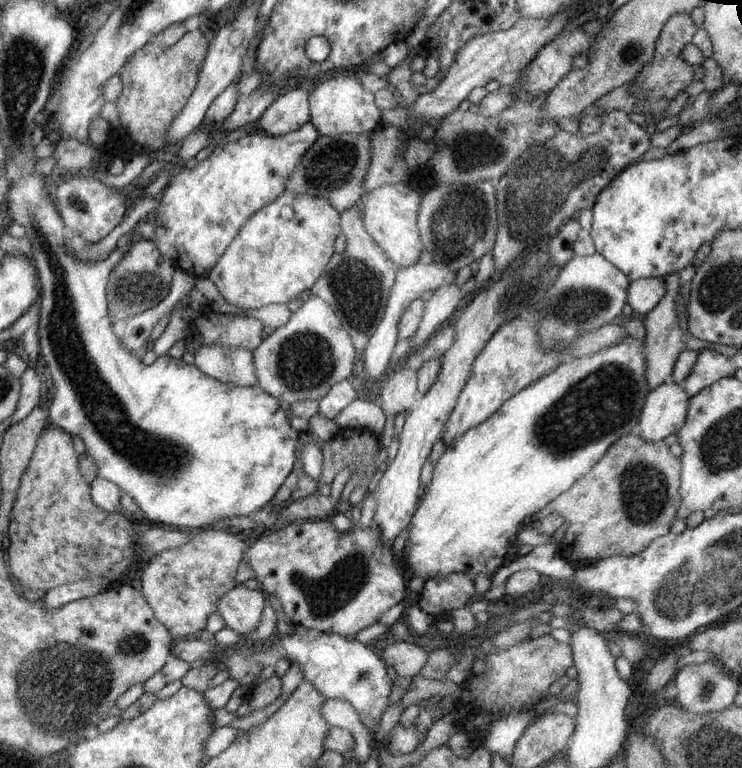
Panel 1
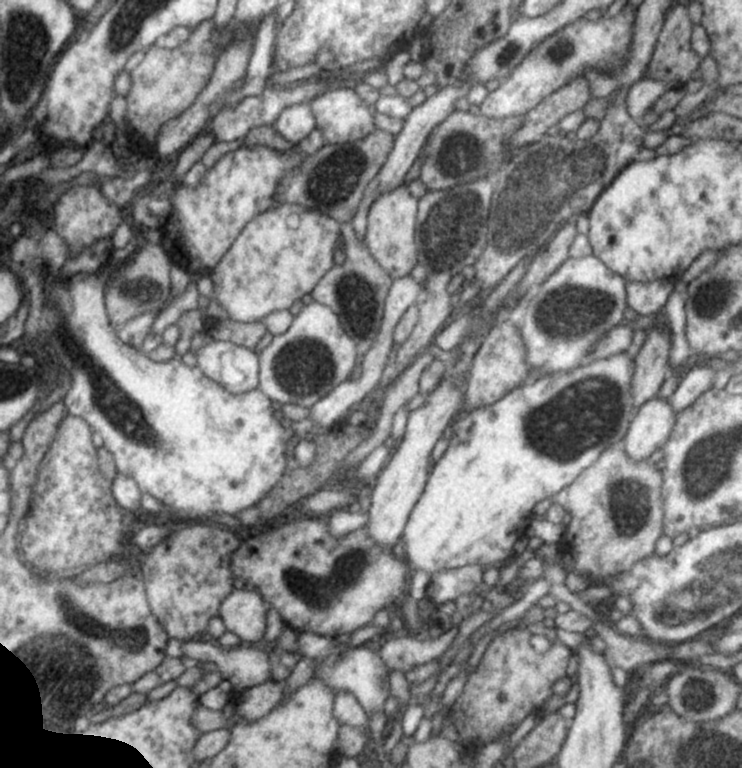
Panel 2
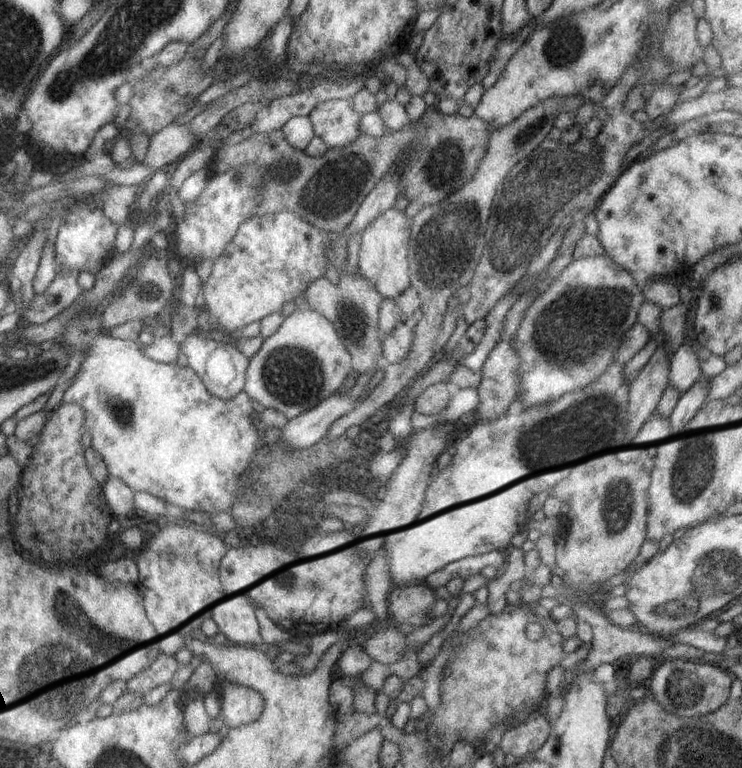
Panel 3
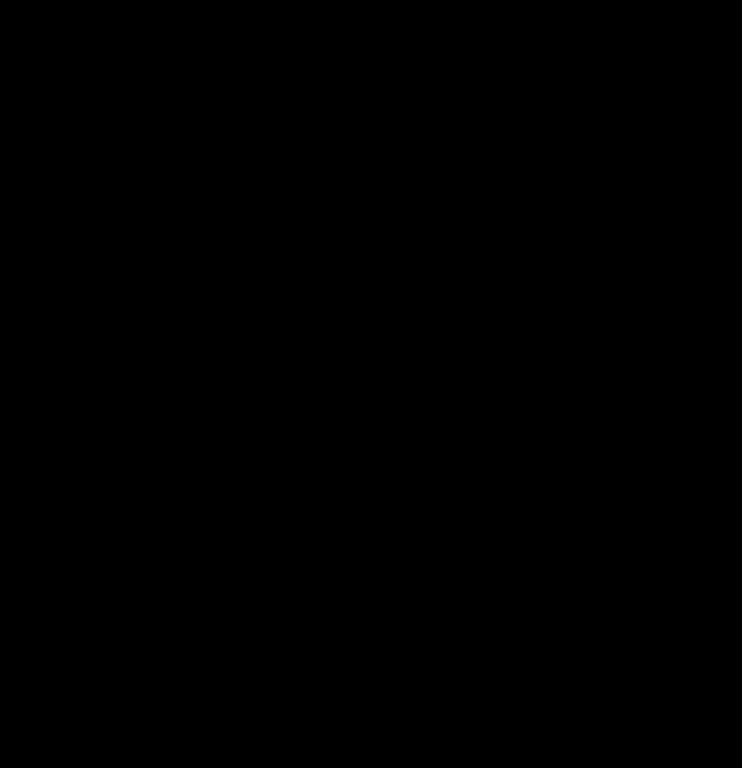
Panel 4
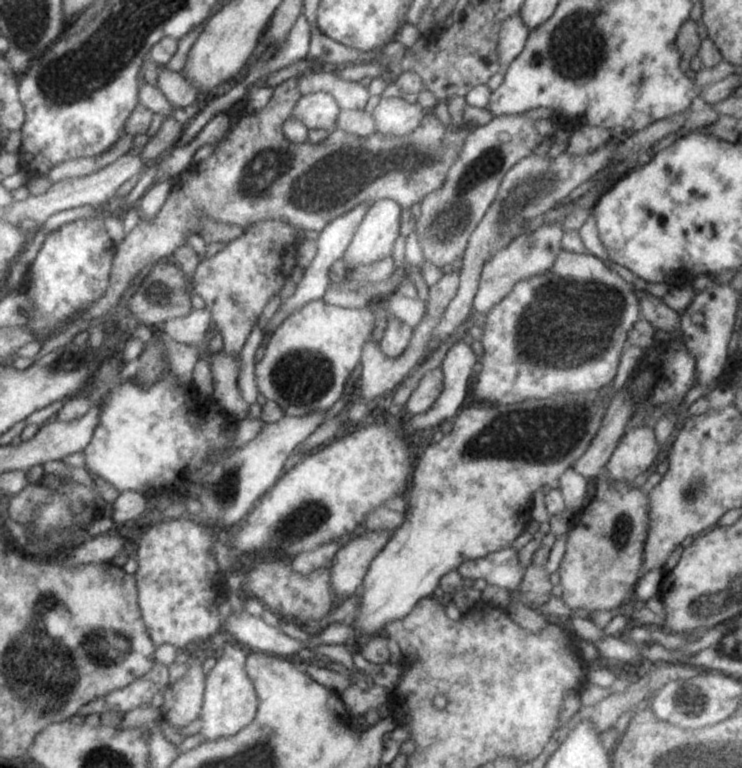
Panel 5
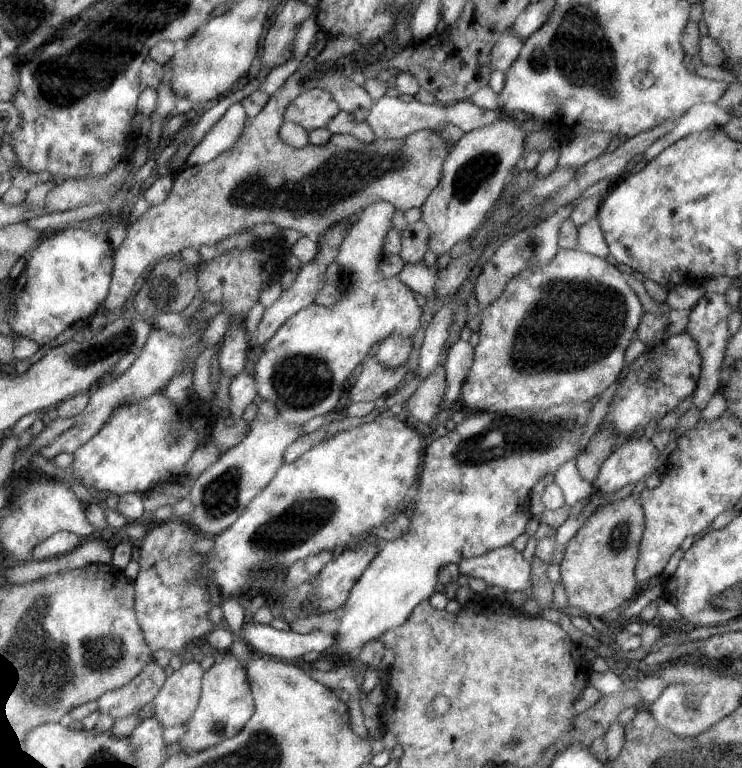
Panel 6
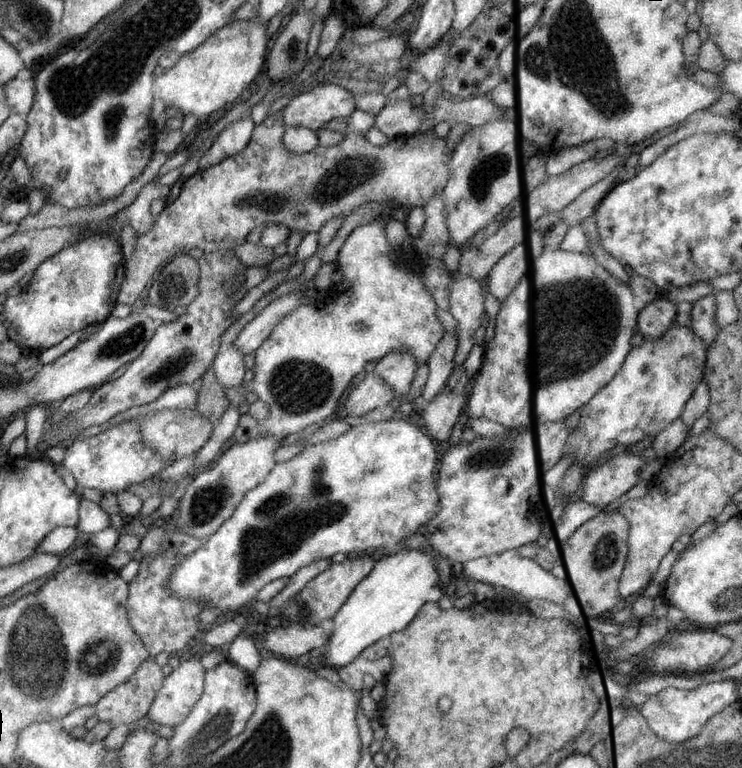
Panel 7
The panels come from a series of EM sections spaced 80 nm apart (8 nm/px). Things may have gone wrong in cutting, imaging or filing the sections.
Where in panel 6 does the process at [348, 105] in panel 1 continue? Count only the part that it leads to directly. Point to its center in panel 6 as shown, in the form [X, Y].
[313, 109]

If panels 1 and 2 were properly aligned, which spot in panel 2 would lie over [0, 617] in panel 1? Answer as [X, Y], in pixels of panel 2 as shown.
[2, 609]

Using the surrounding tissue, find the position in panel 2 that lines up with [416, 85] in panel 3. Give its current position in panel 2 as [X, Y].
[417, 81]

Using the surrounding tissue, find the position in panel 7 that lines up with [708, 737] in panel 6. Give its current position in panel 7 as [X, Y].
[696, 737]

